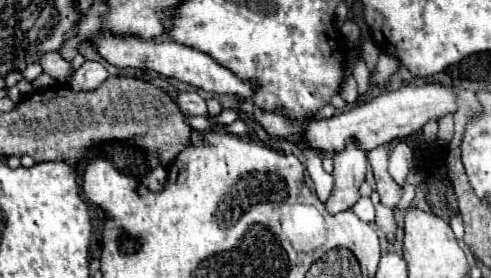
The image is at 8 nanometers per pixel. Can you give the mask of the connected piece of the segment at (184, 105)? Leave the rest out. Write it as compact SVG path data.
M176 92L172 96L182 114L200 114L206 116L206 102L198 92Z

